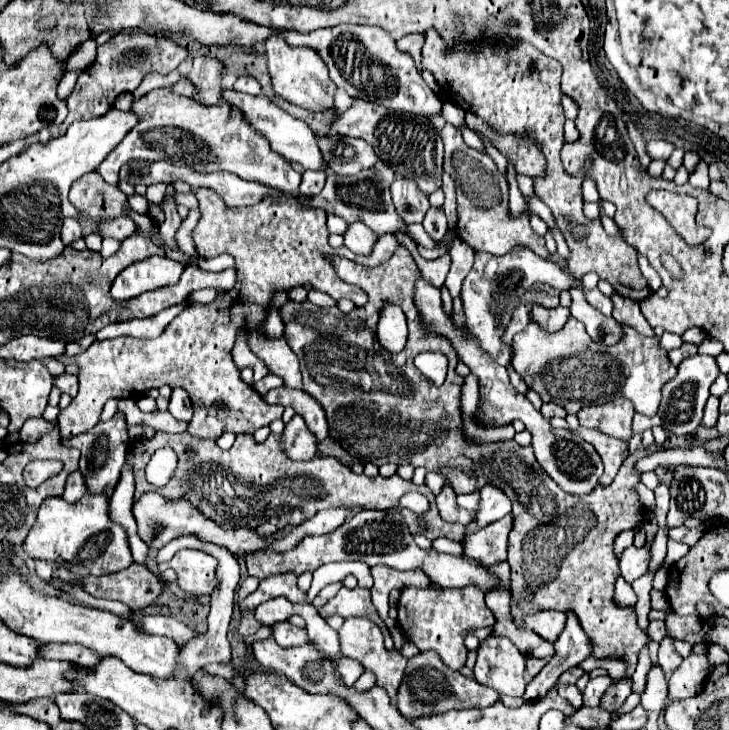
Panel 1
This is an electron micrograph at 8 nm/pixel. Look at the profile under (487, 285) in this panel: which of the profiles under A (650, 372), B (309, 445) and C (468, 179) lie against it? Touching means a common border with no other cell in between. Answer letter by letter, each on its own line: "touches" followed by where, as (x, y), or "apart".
A: touches (511, 353)
B: apart
C: touches (514, 247)

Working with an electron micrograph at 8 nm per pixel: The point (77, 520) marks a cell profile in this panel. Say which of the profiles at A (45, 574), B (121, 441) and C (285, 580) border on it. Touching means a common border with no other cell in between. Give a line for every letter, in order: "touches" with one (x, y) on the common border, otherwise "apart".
A: touches (46, 560)
B: touches (99, 492)
C: apart

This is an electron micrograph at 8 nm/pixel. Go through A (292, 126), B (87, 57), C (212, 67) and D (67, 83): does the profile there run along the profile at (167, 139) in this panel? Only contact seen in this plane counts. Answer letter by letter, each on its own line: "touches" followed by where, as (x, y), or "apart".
A: touches (257, 130)
B: apart
C: touches (205, 103)
D: apart

